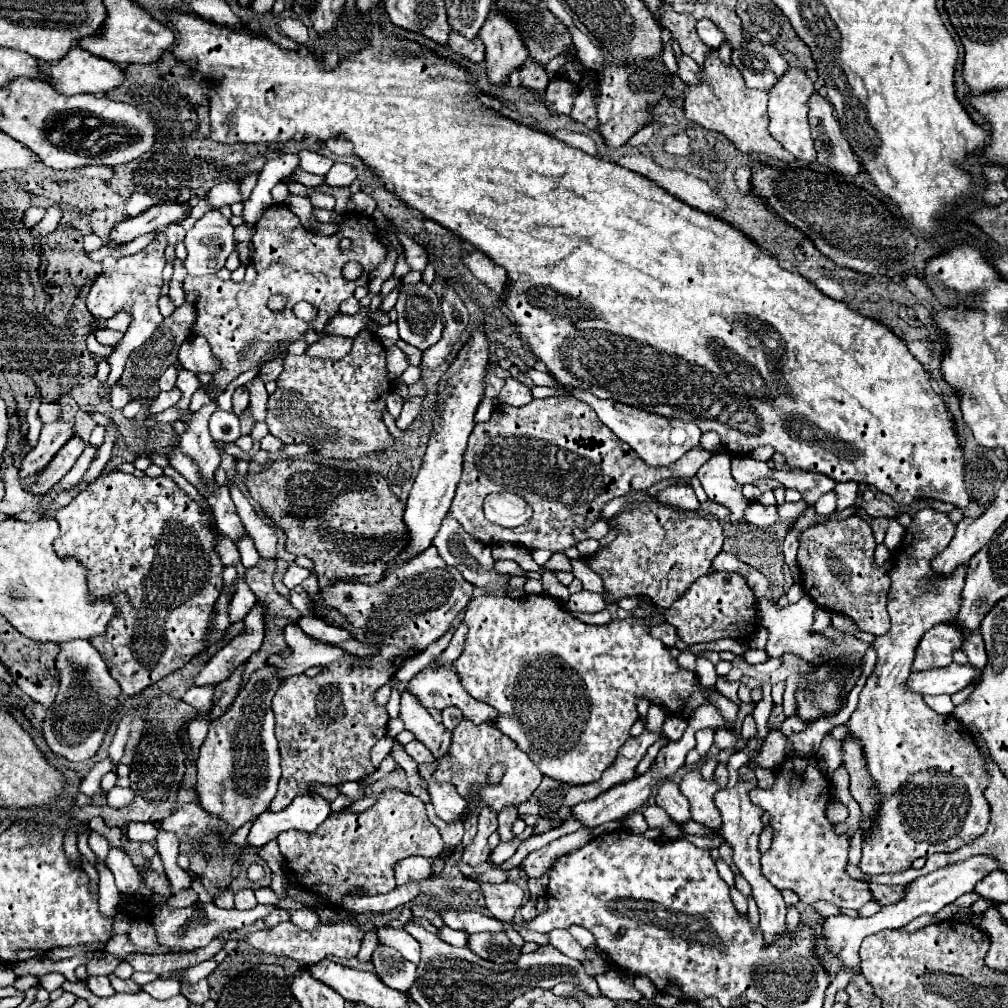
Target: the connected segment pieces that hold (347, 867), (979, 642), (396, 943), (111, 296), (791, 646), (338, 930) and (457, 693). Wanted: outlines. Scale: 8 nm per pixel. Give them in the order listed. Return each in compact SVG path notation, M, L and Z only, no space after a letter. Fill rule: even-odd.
M386 788L376 804L360 814L332 812L316 832L282 832L276 842L292 874L306 872L304 888L320 892L332 902L350 894L352 888L364 888L370 896L392 892L396 862L408 856L434 858L442 852L440 832L428 820L424 802L398 788Z
M970 632L970 636L968 636L968 640L964 642L964 648L962 648L962 650L966 652L966 656L968 656L968 660L970 660L970 664L972 664L974 668L984 670L988 656L986 656L984 640L982 640L980 632Z
M378 928L378 940L382 944L388 944L388 946L400 950L414 964L418 965L418 962L420 962L420 944L406 930L386 930L386 928Z
M168 224L166 230L162 234L156 234L154 240L144 250L118 258L116 268L112 272L100 274L98 280L92 284L90 294L86 298L86 306L96 318L110 318L110 316L114 316L116 310L126 310L126 312L132 314L132 326L128 328L128 332L124 334L124 338L120 340L116 350L108 356L110 376L108 376L108 382L104 384L104 390L100 394L110 392L110 386L122 376L130 352L140 348L146 340L150 340L150 336L162 324L164 318L158 310L158 298L160 298L160 290L162 290L162 270L164 270L164 264L166 264L164 262L164 248L170 246L170 244L182 242L184 234L186 234L186 230L180 224Z
M804 594L796 604L788 604L786 608L782 608L778 602L770 600L770 598L756 598L754 602L756 608L756 618L760 622L760 626L764 626L770 632L768 638L768 646L766 652L770 654L770 658L774 656L782 656L784 652L794 652L798 654L804 662L808 662L808 670L814 676L822 666L830 666L830 662L836 660L836 644L832 638L826 638L818 632L812 630L812 622L814 622L814 610L816 604L812 602L812 598L808 594Z
M284 922L278 928L266 928L266 930L258 930L254 934L250 934L246 938L246 942L250 942L256 950L264 952L264 954L278 954L278 956L290 956L294 958L300 966L310 966L316 964L320 960L324 960L326 956L334 954L340 958L352 958L358 954L360 950L360 942L362 942L362 932L358 928L356 922L338 922L338 924L324 924L322 928L314 930L314 932L304 932L298 926L294 926L292 922Z
M426 668L408 682L408 688L412 688L426 708L444 710L448 706L458 706L474 724L492 724L496 720L496 710L492 710L492 706L474 700L462 688L454 668Z

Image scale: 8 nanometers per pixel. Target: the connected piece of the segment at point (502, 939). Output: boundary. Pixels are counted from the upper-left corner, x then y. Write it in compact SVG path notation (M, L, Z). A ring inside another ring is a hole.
M504 932L470 934L468 944L470 950L476 952L480 958L492 962L514 962L520 956L520 950L510 942L510 938Z

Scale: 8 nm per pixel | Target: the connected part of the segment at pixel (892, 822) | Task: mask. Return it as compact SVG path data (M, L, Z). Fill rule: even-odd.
M924 508L916 512L910 526L906 528L906 536L902 544L892 552L892 570L890 590L888 590L888 614L892 620L890 630L884 636L874 640L874 648L878 654L876 668L872 676L866 680L866 686L860 694L858 708L848 720L850 736L858 740L862 746L862 754L866 758L866 770L870 778L876 782L880 794L880 806L876 816L872 818L872 828L862 838L862 862L860 868L866 874L870 868L872 874L882 872L904 872L912 868L912 862L920 856L930 856L932 852L950 852L968 844L968 840L980 836L988 824L990 808L984 800L984 786L988 786L988 778L984 776L984 762L980 760L980 752L968 732L968 728L958 722L952 714L938 714L930 710L924 700L912 692L904 692L904 680L908 672L912 672L912 662L916 656L916 646L924 632L928 632L934 624L952 622L962 606L962 588L968 572L966 564L960 564L950 576L938 574L932 568L932 560L940 554L952 540L956 525L948 514L936 512L932 508Z

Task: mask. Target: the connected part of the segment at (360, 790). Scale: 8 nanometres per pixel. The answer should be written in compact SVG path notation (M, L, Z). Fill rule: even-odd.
M344 782L344 784L340 784L340 786L338 786L340 794L342 794L342 796L346 796L346 798L350 798L352 802L360 800L360 798L364 796L366 788L368 788L368 786L364 786L364 784L360 784L360 782Z

